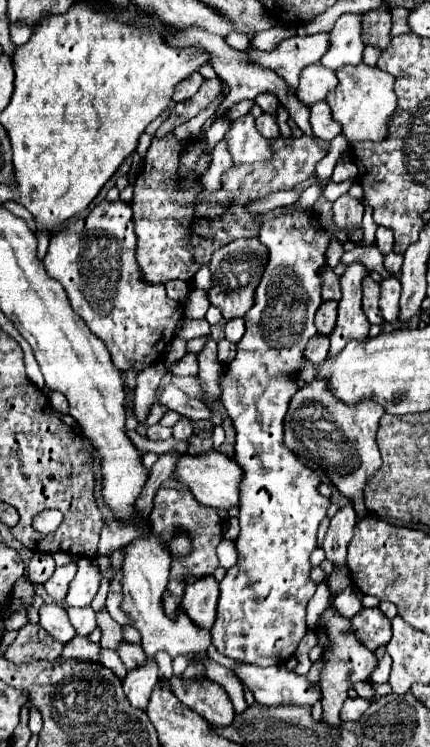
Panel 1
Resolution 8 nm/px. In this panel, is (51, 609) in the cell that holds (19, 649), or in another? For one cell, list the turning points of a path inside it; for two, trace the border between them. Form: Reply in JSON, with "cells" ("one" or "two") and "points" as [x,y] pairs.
{"cells":"two","points":[[38,623],[43,629],[45,629],[45,631],[47,631],[47,633],[49,633],[49,635],[52,635],[57,641],[60,641],[64,644]]}

